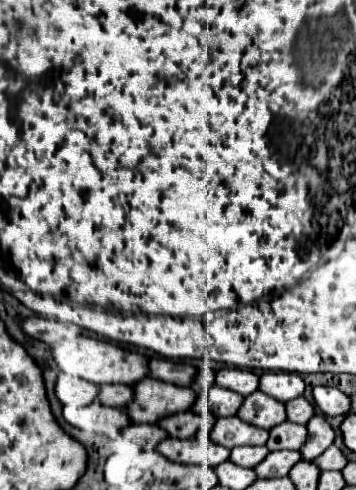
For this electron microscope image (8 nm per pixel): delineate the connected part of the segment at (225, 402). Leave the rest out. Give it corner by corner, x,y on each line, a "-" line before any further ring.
219,388
219,398
215,396
211,400
209,394
207,394
207,404
213,406
213,414
215,416
233,416
239,410
241,402
243,402
243,396
241,394
231,392
231,390
225,390
225,388

